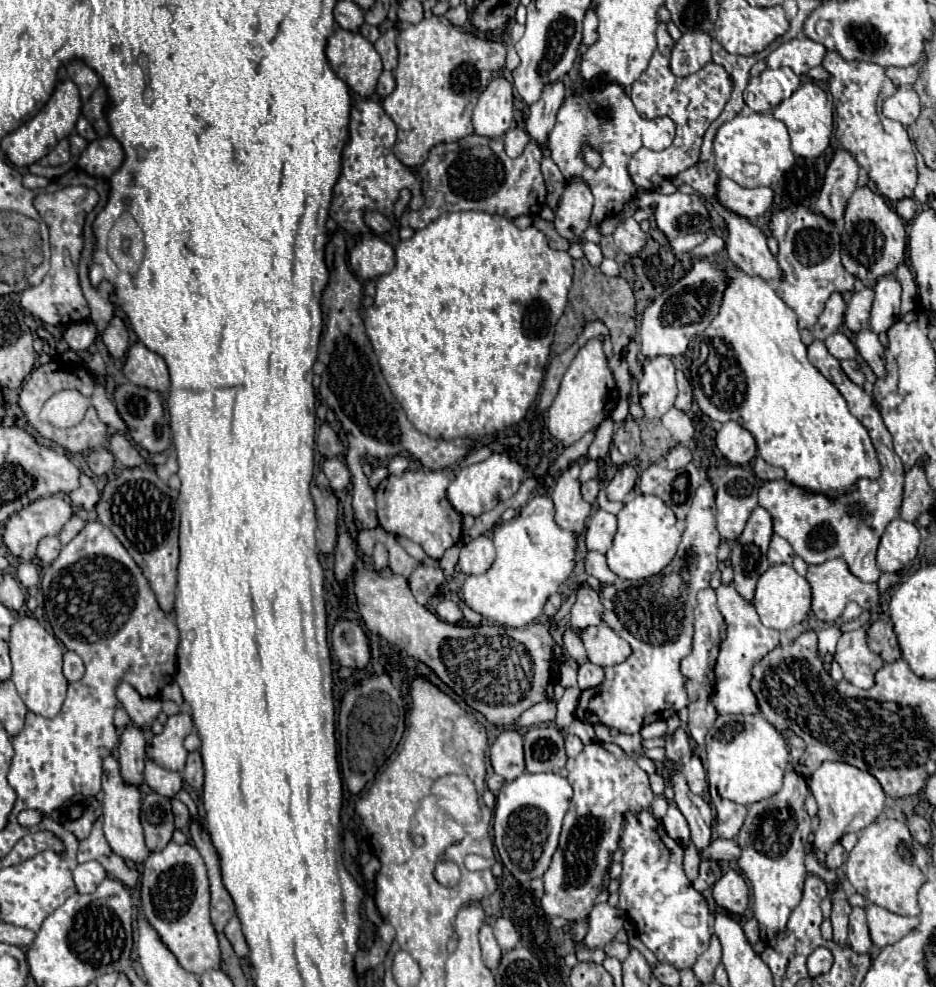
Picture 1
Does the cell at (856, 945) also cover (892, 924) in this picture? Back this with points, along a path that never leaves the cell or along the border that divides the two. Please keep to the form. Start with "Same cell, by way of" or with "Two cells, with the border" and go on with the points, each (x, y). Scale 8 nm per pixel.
Two cells, with the border (864, 909), (866, 913), (867, 923), (869, 926), (869, 933), (871, 934), (871, 941), (873, 942), (873, 945), (876, 949)

